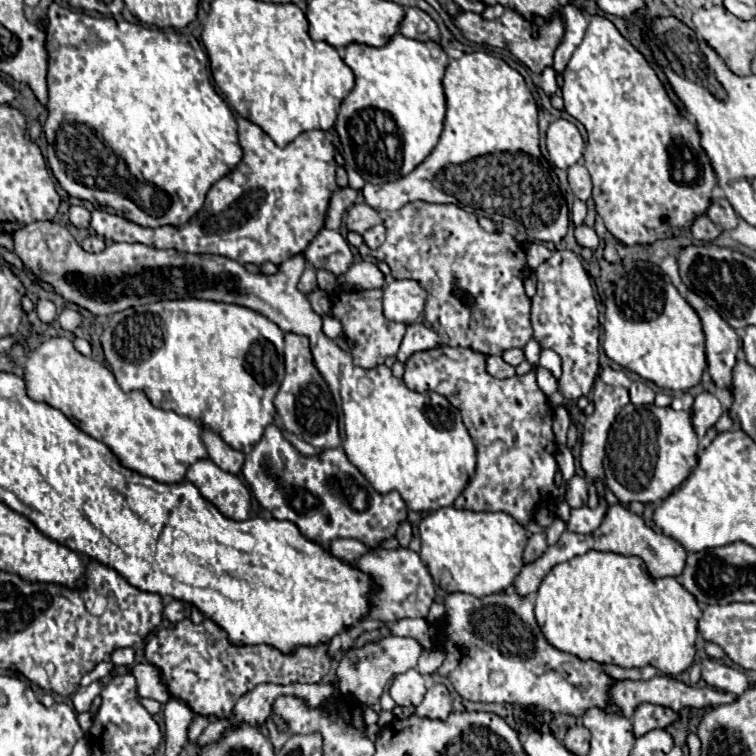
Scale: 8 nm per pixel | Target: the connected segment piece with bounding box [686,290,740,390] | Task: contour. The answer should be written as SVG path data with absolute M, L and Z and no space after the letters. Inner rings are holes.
M688 290L688 304L696 310L702 320L704 336L706 336L706 372L718 388L732 390L732 370L738 362L740 344L736 332L730 328L720 314L708 306L698 294Z

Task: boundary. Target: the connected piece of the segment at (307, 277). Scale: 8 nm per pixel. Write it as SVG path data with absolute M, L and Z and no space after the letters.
M308 264L308 266L306 266L306 270L304 270L304 274L300 276L298 289L303 294L309 294L316 288L318 288L318 284L316 284L316 270Z

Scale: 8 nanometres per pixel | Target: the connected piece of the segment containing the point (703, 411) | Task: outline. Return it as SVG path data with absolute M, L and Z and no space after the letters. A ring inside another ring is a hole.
M702 392L702 394L696 396L690 414L692 414L694 430L696 430L698 438L702 438L702 436L706 434L706 430L708 430L710 426L714 426L716 420L720 418L722 406L720 406L720 402L718 402L718 398L716 398L714 394Z

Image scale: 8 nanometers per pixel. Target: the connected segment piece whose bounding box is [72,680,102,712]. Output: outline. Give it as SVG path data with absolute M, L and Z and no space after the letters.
M96 680L96 682L92 682L90 686L86 686L86 688L78 688L76 690L76 694L74 694L74 698L72 698L72 702L74 702L74 708L78 710L78 712L86 712L86 710L90 710L90 704L92 704L92 700L98 696L102 692L102 684Z

